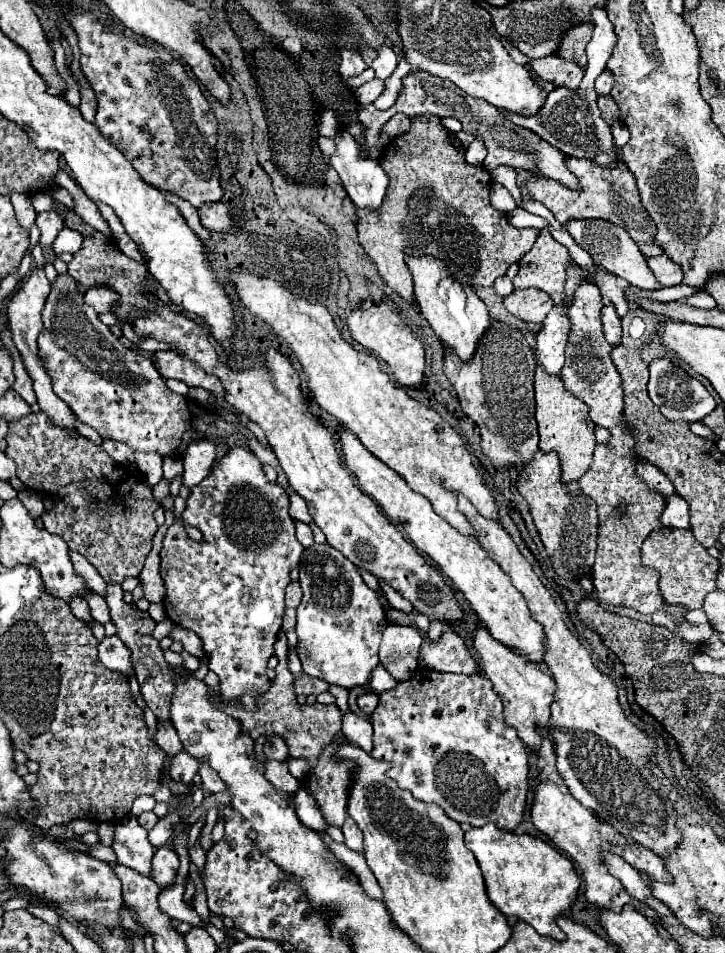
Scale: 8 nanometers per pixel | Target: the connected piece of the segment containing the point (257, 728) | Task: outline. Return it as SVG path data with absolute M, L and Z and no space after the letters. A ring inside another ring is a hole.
M284 632L278 634L274 644L274 654L278 659L276 678L272 680L272 690L268 690L268 694L264 694L264 698L260 698L260 710L256 714L248 714L244 710L238 710L238 706L224 706L224 710L226 710L226 714L238 718L242 722L242 730L252 734L254 740L260 736L272 736L272 734L282 736L290 748L290 756L302 758L308 762L310 768L314 768L316 760L320 758L324 748L330 744L330 740L342 736L342 730L340 730L342 712L336 704L324 706L318 702L312 706L306 704L306 706L298 708L296 694L294 694L294 676L288 670L288 646Z

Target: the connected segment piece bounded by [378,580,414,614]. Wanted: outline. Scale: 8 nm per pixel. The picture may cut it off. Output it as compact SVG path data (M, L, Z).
M378 580L378 584L380 584L382 592L386 594L386 598L388 598L390 606L394 606L394 608L398 608L398 610L404 610L404 612L408 612L408 614L412 614L412 612L414 612L412 602L410 602L410 600L406 600L406 598L402 596L402 592L400 592L400 590L394 590L394 588L392 588L388 582L384 582L384 580Z

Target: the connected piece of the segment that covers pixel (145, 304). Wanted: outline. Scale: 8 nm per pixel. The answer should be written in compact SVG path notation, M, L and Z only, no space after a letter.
M68 212L64 222L66 222L68 228L74 228L74 230L78 230L78 232L84 234L84 246L80 248L80 252L74 254L74 260L68 264L68 274L70 274L76 282L80 282L80 284L86 286L86 288L92 288L92 286L96 286L96 284L114 286L114 290L120 294L120 310L114 310L114 314L116 314L120 320L124 320L124 322L128 320L128 314L130 314L130 310L132 310L134 306L136 306L140 312L154 308L152 302L148 302L148 298L144 296L144 292L150 290L150 288L144 284L144 278L146 278L146 274L148 274L146 264L138 264L138 262L134 262L132 258L128 258L126 254L122 254L122 252L110 250L110 248L104 244L104 242L106 242L106 236L100 234L100 232L96 232L96 230L92 230L90 226L86 226L78 214Z

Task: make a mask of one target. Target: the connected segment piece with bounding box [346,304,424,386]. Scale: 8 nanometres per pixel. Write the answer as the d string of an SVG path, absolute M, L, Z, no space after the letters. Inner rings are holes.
M372 304L360 306L348 316L348 328L352 338L362 344L368 352L380 356L392 370L398 384L404 386L418 386L424 378L424 346L406 326L406 322L388 306L388 304Z

